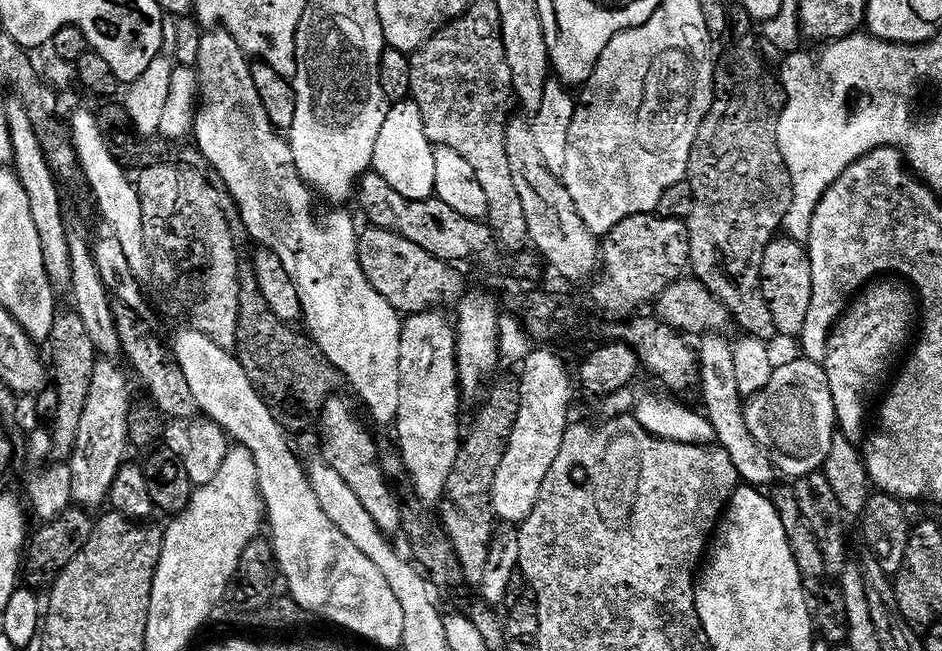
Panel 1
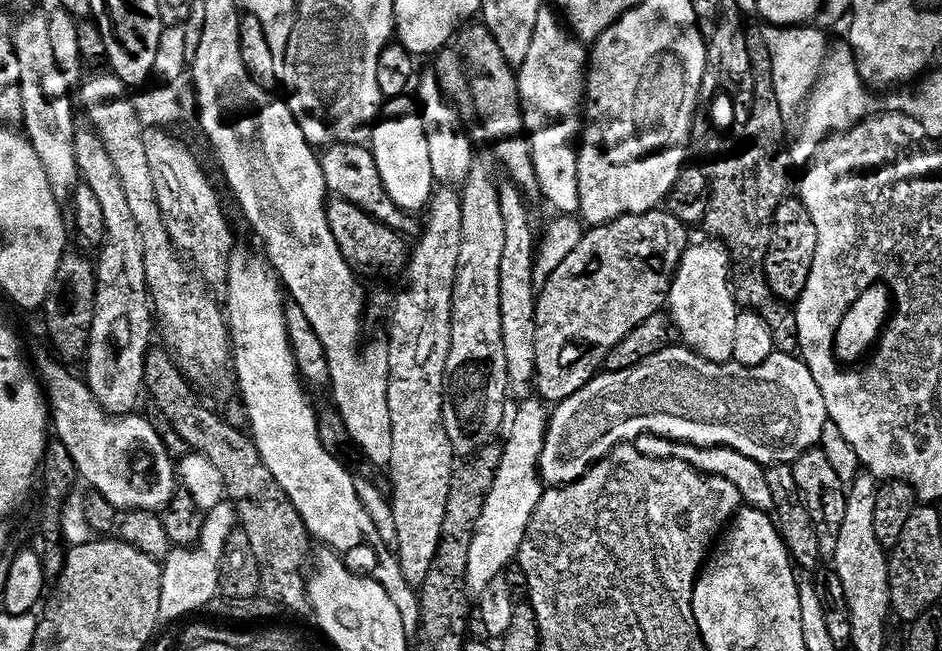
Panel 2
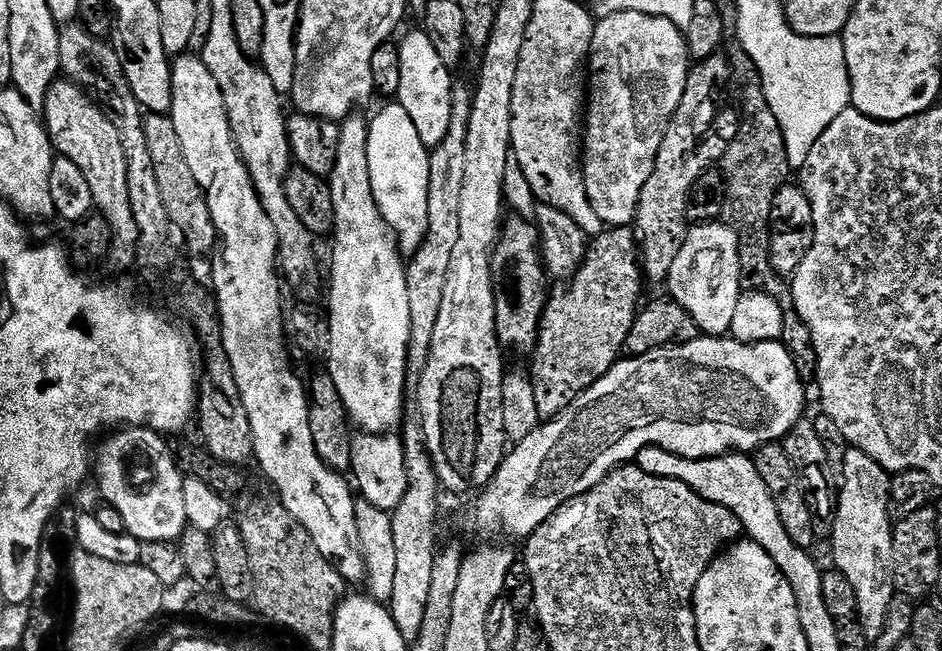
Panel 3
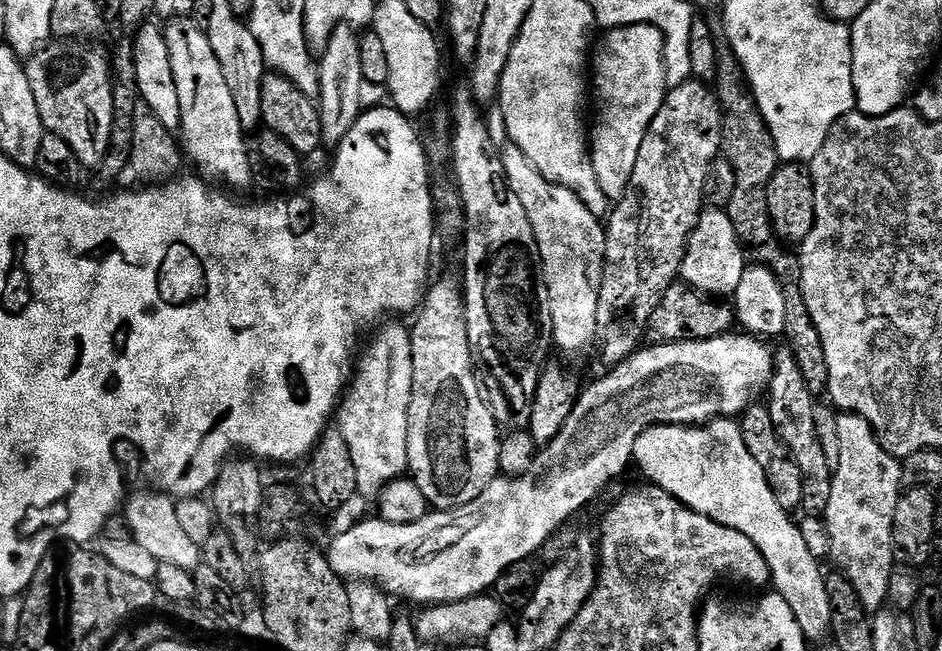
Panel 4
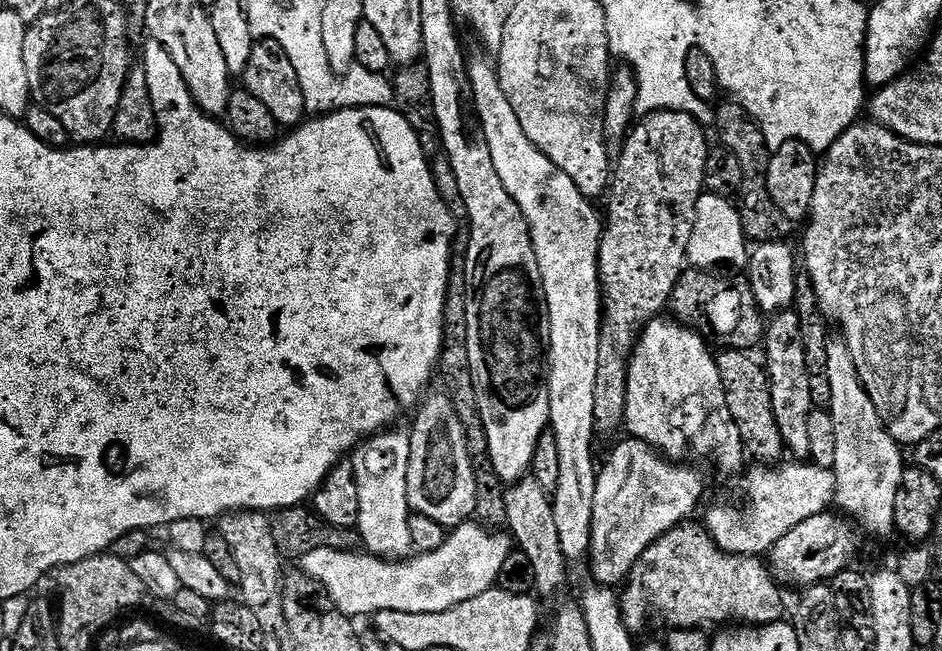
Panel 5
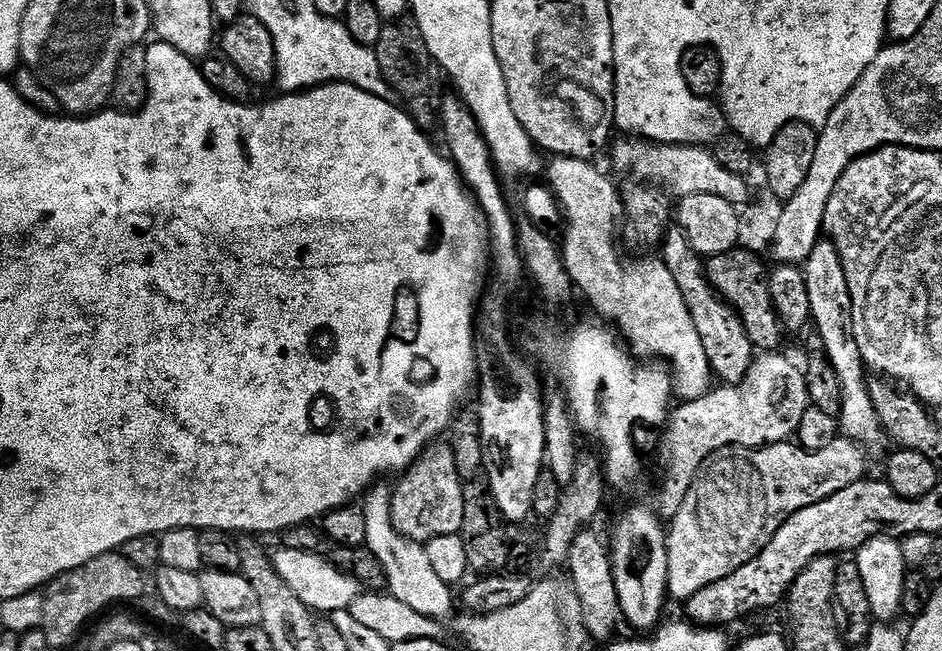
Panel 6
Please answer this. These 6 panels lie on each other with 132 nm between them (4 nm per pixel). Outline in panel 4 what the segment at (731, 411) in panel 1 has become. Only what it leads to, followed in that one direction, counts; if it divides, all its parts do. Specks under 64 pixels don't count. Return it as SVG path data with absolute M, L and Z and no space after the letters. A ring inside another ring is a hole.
M704 210L692 237L688 239L688 249L680 267L683 283L697 288L706 296L728 298L738 290L738 282L742 282L742 274L746 267L746 252L736 236L734 226L730 222L727 211Z

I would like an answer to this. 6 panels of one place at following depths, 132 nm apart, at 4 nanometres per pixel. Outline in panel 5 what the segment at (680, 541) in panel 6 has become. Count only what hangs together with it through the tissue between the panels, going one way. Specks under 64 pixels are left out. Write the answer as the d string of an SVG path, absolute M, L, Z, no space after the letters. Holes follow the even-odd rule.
M791 462L792 464L777 463L775 466L745 467L739 474L733 475L728 489L721 494L708 508L708 513L702 517L702 523L714 538L714 542L722 550L733 552L739 556L763 557L771 553L776 545L798 522L812 518L814 514L829 511L836 502L836 474L831 468L823 468L813 462Z

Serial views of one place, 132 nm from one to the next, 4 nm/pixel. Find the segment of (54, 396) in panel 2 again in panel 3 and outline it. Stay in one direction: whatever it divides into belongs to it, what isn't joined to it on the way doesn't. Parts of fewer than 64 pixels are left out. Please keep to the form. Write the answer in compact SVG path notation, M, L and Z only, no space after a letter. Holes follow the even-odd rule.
M127 426L121 427L119 431L112 436L100 449L95 449L94 452L94 480L100 483L100 492L104 497L102 497L103 503L108 504L114 510L118 510L118 514L122 514L122 522L129 536L138 538L141 542L149 544L150 542L166 542L167 544L179 541L180 535L184 533L185 528L189 527L189 523L185 511L185 499L183 498L183 482L185 477L182 475L182 471L177 464L177 457L174 455L173 449L168 449L168 444L163 435L158 432L152 431L151 428L130 428Z

